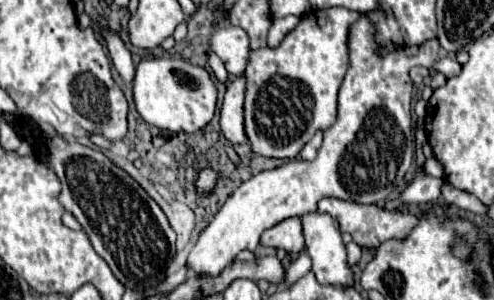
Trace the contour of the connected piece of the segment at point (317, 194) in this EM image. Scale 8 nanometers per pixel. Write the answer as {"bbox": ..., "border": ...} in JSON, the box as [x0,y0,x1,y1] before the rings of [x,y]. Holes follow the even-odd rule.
{"bbox":[187,17,415,275],"border":[[[361,17],[351,27],[349,51],[351,63],[339,89],[337,121],[323,131],[323,147],[315,161],[293,159],[273,171],[261,171],[237,187],[213,221],[207,223],[189,253],[187,265],[195,273],[219,275],[239,251],[255,249],[265,229],[287,217],[315,211],[323,197],[383,205],[405,183],[415,153],[409,79],[415,57],[407,57],[403,49],[385,57],[375,55],[373,25],[367,17]],[[339,165],[343,167],[343,177]]]}

